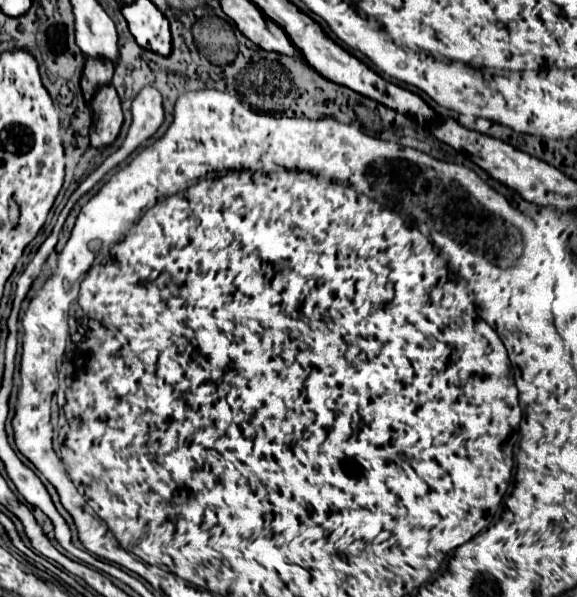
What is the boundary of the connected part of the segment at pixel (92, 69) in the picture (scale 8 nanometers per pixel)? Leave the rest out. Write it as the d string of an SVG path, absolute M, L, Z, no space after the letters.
M92 58L86 60L84 72L82 72L82 92L84 92L86 104L92 102L100 86L112 82L112 74L114 74L112 62L102 62L102 60L92 60Z

